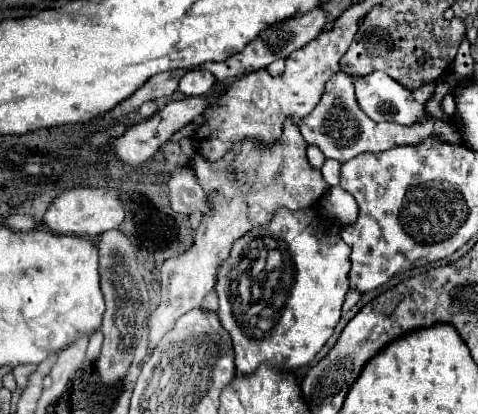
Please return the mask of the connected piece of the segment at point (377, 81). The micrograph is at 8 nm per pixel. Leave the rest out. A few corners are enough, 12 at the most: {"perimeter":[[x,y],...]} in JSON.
{"perimeter":[[384,72],[356,78],[356,100],[374,122],[406,126],[426,116],[430,82],[406,90]]}

